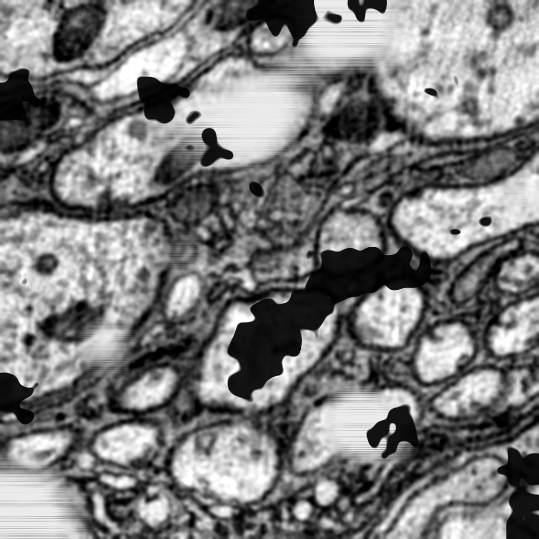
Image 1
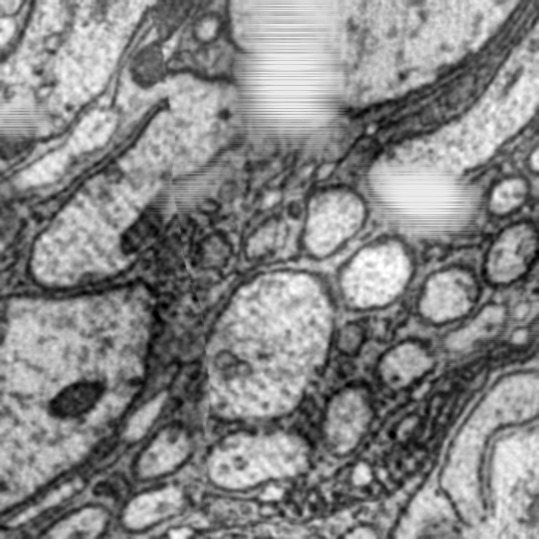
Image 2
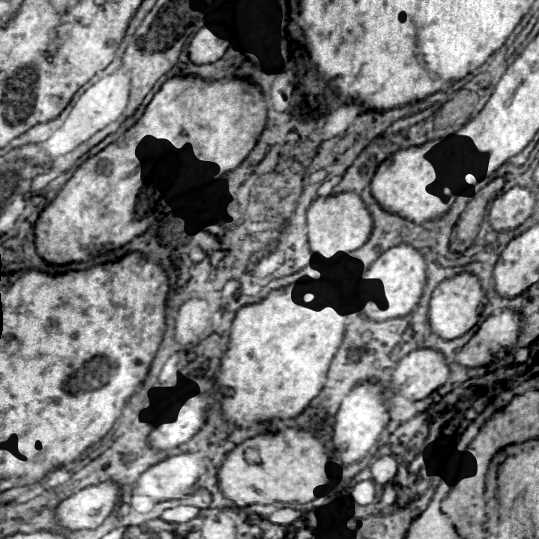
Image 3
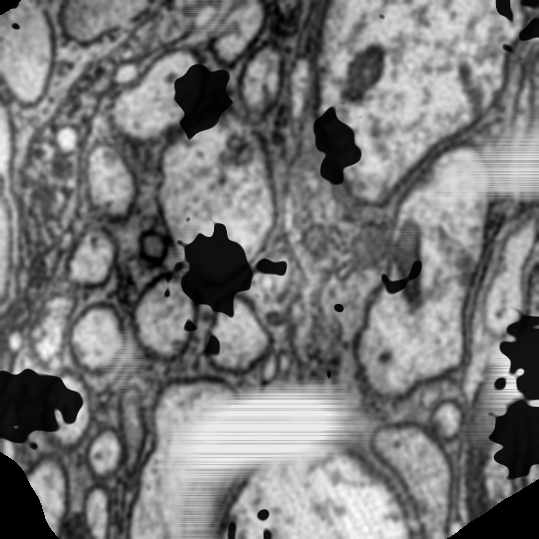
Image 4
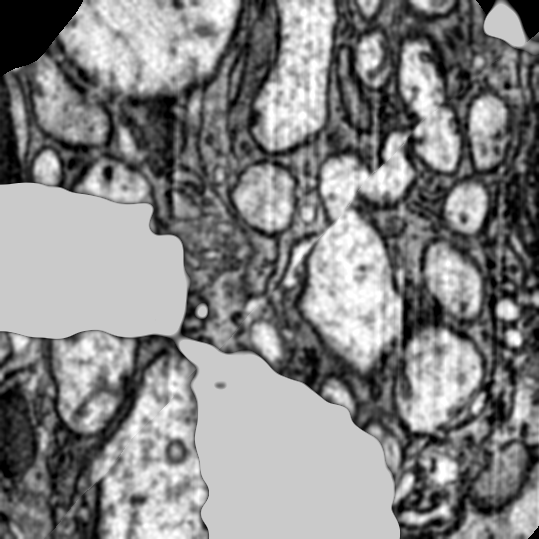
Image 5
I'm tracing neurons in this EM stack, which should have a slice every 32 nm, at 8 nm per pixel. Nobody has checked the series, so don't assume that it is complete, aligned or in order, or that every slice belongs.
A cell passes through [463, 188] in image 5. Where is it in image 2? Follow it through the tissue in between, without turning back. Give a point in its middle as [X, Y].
[404, 364]

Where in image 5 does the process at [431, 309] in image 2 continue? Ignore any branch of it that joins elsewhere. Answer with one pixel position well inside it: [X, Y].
[436, 134]

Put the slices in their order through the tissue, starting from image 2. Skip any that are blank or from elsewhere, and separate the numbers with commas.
2, 4, 3, 1, 5

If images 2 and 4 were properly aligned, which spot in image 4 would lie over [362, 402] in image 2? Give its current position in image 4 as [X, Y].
[108, 199]

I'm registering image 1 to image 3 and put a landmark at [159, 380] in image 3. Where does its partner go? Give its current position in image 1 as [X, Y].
[134, 347]

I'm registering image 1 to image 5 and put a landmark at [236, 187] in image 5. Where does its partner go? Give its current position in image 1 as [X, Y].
[346, 209]

